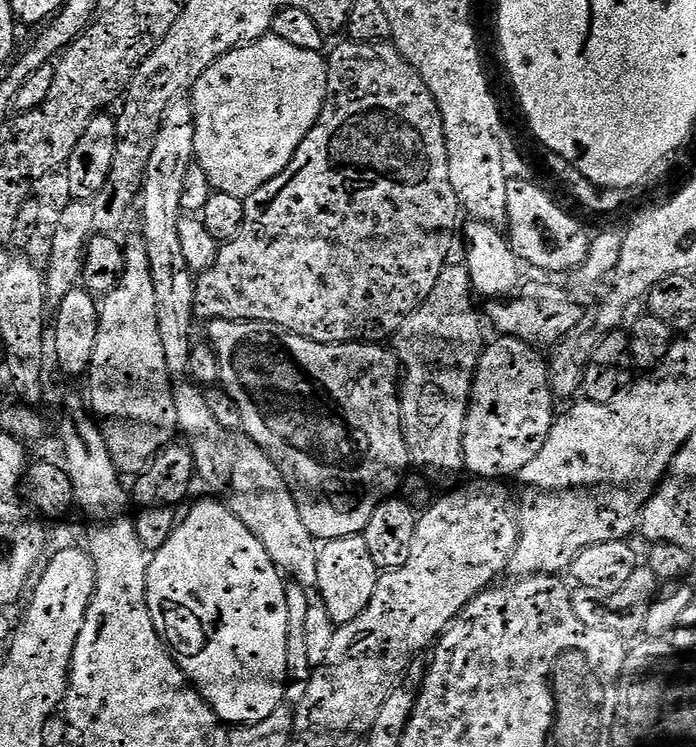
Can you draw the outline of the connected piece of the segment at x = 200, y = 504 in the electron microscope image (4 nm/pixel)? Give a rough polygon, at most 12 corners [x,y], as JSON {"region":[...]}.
{"region":[[219,499],[148,565],[150,618],[228,726],[285,703],[285,577]]}

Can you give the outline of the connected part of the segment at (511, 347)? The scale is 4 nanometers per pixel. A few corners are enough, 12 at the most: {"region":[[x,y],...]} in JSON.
{"region":[[500,336],[480,354],[465,469],[499,481],[546,446],[548,365]]}

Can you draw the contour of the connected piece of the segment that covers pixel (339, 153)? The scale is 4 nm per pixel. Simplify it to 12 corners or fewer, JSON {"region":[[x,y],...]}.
{"region":[[391,43],[328,93],[195,277],[204,322],[380,342],[462,209]]}

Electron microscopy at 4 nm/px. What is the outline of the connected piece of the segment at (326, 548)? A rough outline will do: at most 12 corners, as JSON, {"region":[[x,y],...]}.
{"region":[[363,535],[319,545],[315,591],[337,627],[369,605],[380,570]]}

